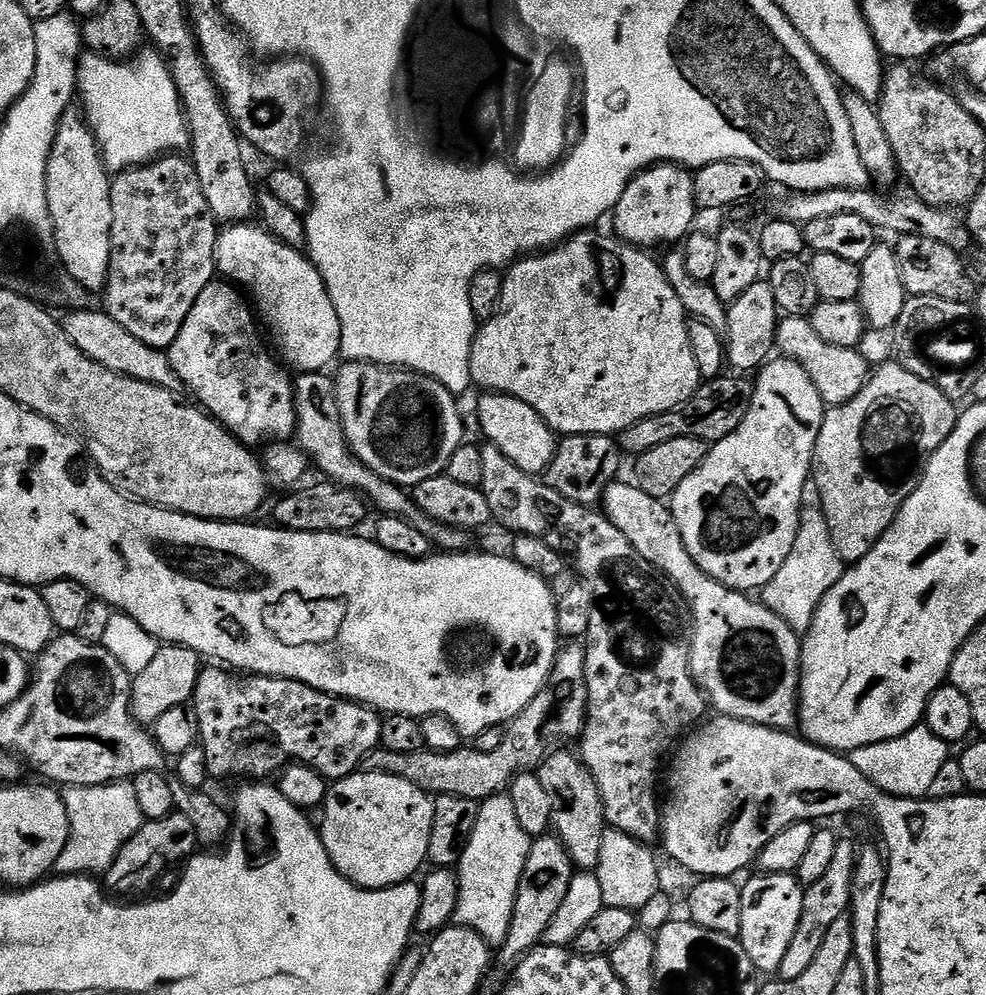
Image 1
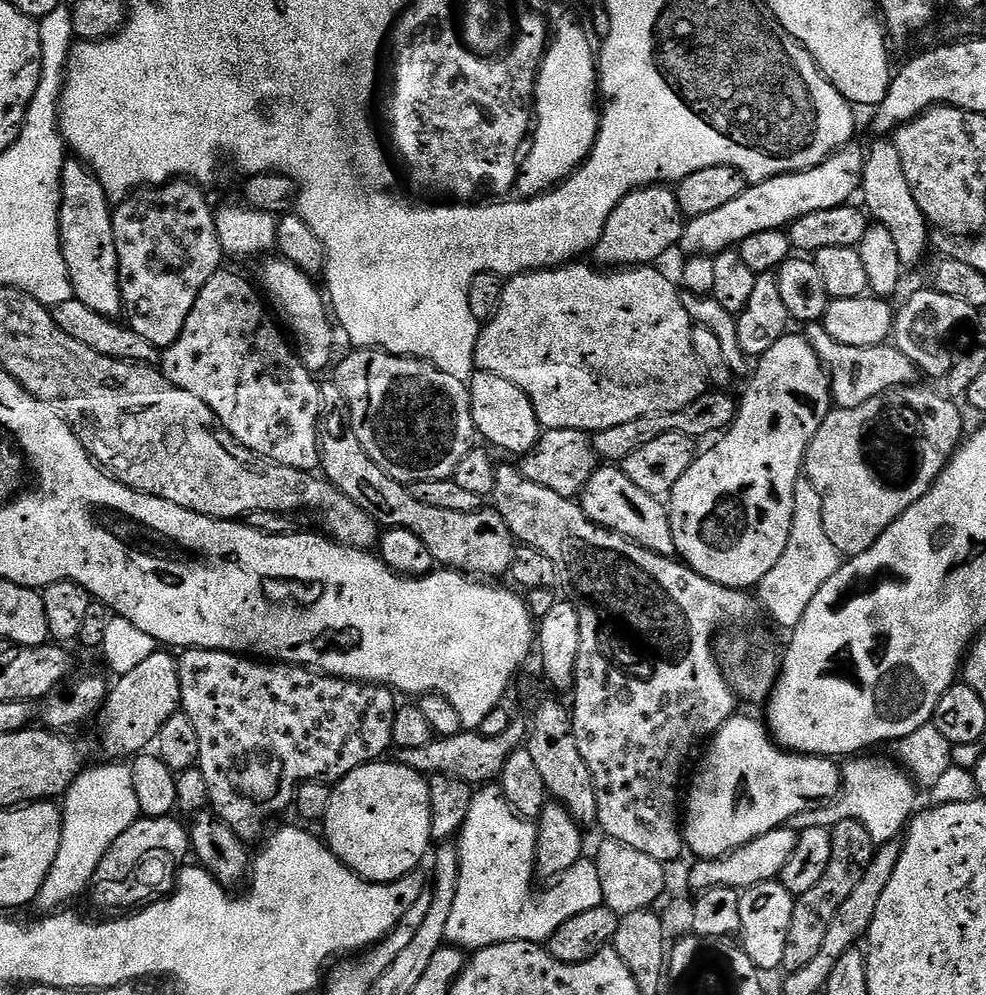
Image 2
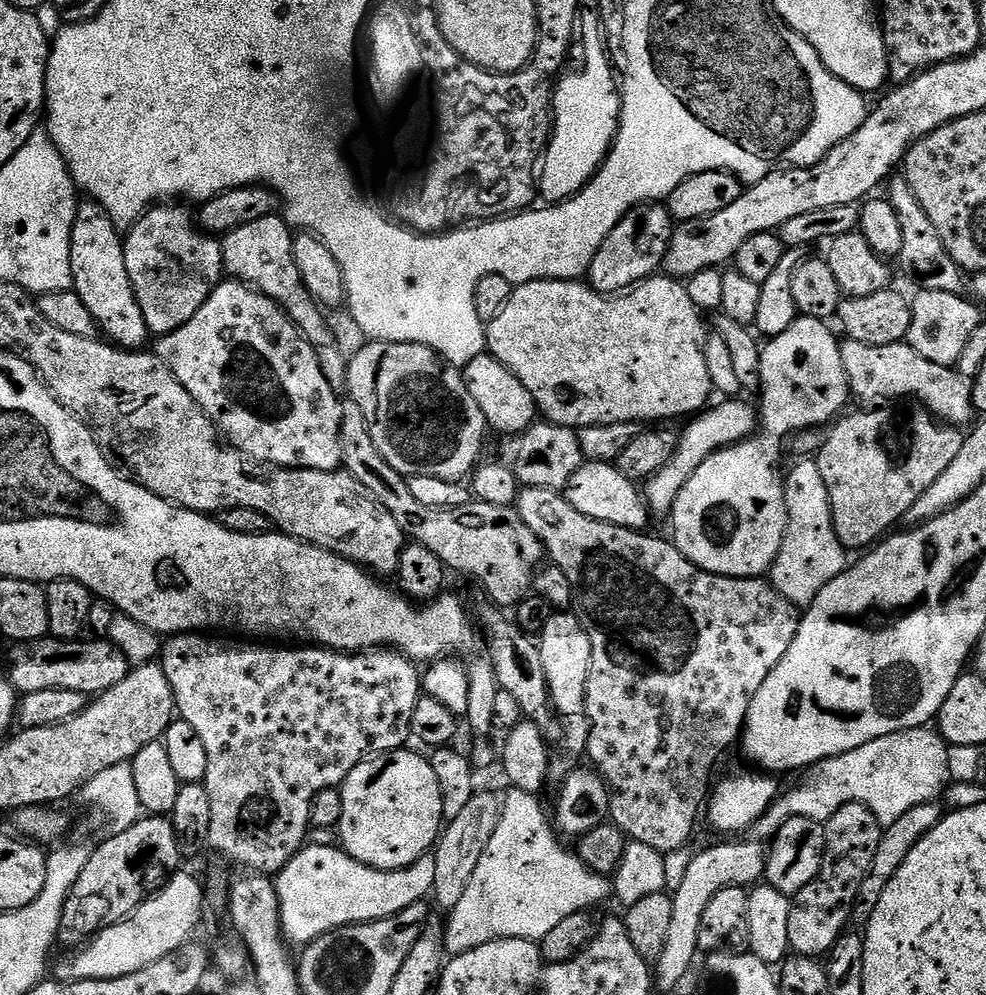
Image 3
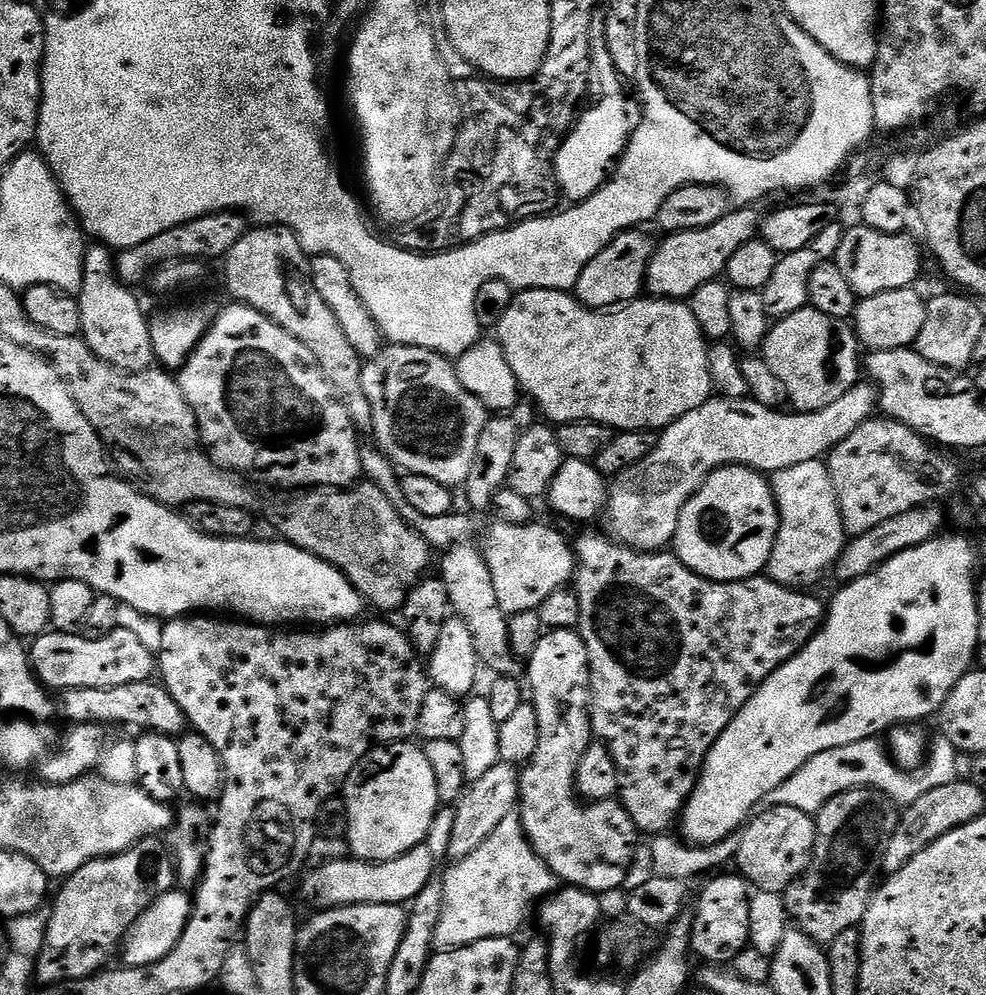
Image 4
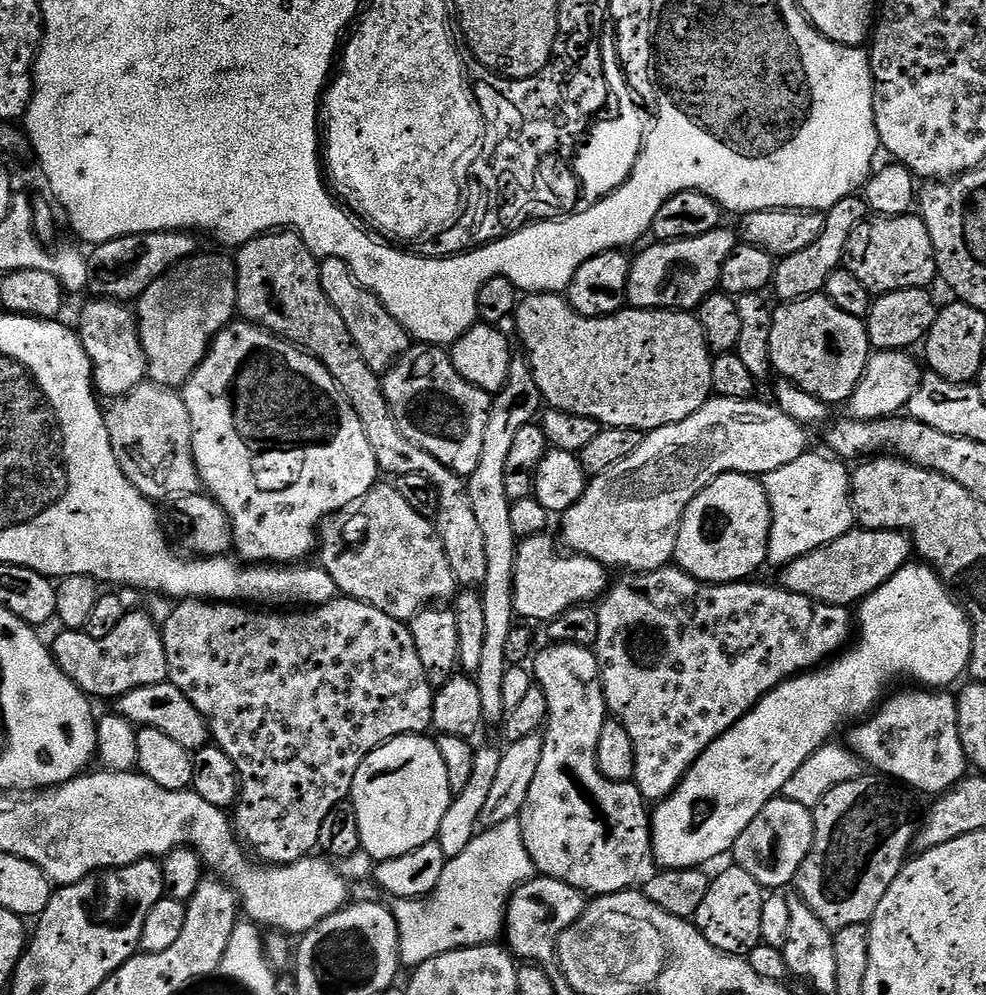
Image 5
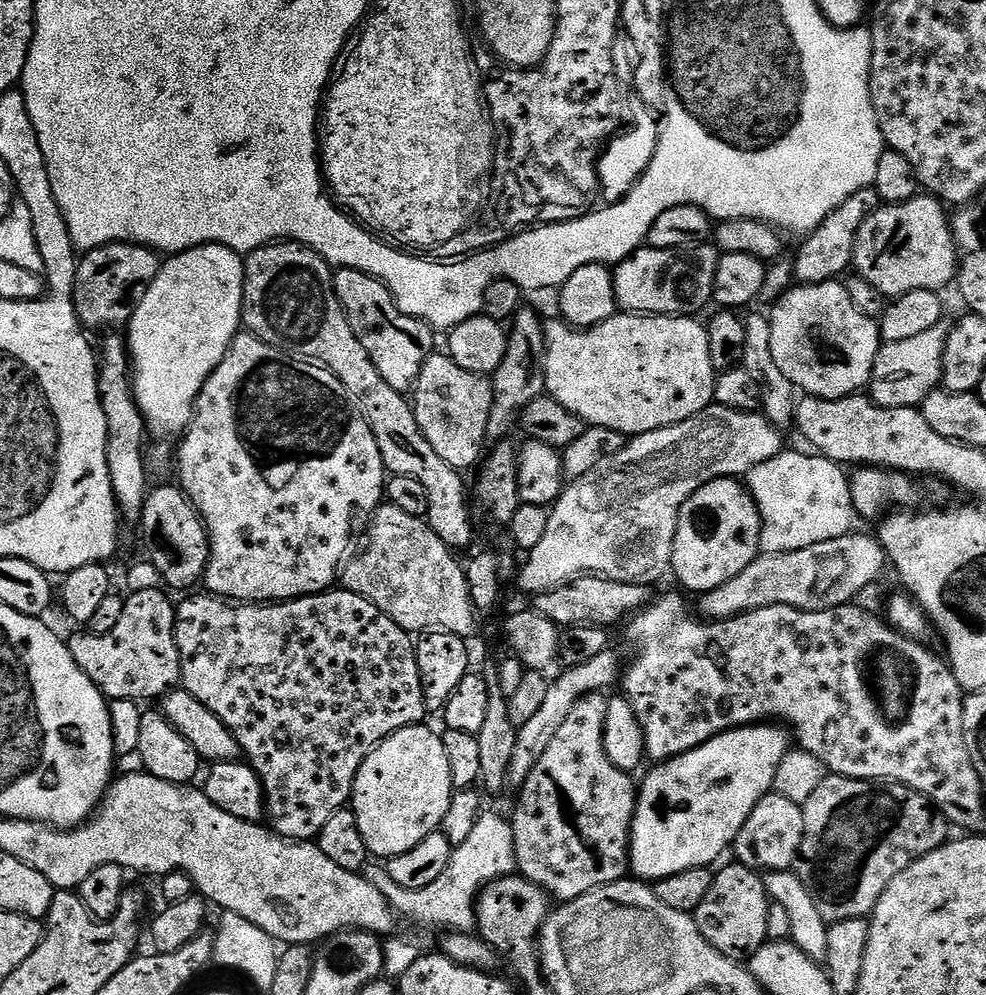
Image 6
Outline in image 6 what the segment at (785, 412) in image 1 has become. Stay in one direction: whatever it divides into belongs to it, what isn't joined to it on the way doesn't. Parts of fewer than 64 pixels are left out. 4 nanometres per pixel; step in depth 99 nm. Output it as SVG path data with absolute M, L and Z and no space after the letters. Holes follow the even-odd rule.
M839 279L789 288L771 309L770 319L774 362L801 393L837 400L857 395L871 381L882 343L880 326L854 306ZM739 479L711 480L702 486L682 506L678 518L678 530L674 538L671 571L695 594L703 594L730 582L734 574L742 574L760 551L760 515L752 494Z

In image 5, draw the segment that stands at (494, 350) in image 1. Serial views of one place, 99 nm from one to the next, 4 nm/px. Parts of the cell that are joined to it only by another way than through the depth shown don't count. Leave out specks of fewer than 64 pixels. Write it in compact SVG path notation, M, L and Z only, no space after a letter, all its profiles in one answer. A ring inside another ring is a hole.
M537 292L525 295L517 303L514 313L515 324L516 332L520 335L521 342L524 343L525 350L523 349L523 351L526 353L528 365L532 367L532 373L538 382L538 390L541 397L551 407L561 408L564 412L596 420L602 426L610 428L633 428L647 434L658 430L662 426L670 426L674 422L682 422L682 418L690 418L690 414L697 412L713 395L710 370L712 369L714 356L708 350L708 343L702 334L702 326L699 319L691 311L669 310L667 308L634 308L628 306L614 313L612 316L583 316L569 306L567 299L563 295L554 292Z

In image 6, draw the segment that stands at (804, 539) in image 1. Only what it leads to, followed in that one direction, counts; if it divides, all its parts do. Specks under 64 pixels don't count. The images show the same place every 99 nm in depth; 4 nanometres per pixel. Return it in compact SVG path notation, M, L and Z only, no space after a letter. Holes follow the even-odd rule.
M781 450L777 456L758 462L746 473L746 487L760 515L760 551L782 554L790 550L806 550L818 542L830 542L830 538L842 538L853 531L858 523L850 476L841 465L819 454L807 456L804 452Z

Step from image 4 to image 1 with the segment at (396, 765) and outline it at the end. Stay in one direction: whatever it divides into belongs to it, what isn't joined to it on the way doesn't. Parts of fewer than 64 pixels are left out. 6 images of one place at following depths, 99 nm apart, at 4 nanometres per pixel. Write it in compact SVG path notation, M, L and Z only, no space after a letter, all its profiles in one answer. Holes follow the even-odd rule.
M357 770L329 787L322 805L323 812L324 821L319 821L318 831L326 846L326 854L330 854L332 865L359 888L389 888L411 881L415 877L412 875L428 860L434 800L414 786L414 782L406 782L406 778Z

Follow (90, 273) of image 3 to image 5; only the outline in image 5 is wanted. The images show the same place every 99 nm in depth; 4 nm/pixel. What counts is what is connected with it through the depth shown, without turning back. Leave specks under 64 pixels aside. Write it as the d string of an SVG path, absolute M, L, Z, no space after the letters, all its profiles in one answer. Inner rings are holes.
M89 299L89 304L80 312L78 335L92 363L92 383L101 397L128 396L139 385L149 379L148 359L140 337L140 321L127 303Z

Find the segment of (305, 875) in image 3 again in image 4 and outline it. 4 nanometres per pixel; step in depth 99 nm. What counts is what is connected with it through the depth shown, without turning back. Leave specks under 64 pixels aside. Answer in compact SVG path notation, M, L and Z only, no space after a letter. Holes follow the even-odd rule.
M425 842L414 850L402 854L393 860L369 862L355 858L330 860L319 865L317 872L312 872L304 880L304 892L320 906L343 906L346 904L402 904L407 905L416 899L422 889L437 875L436 852L431 843Z

